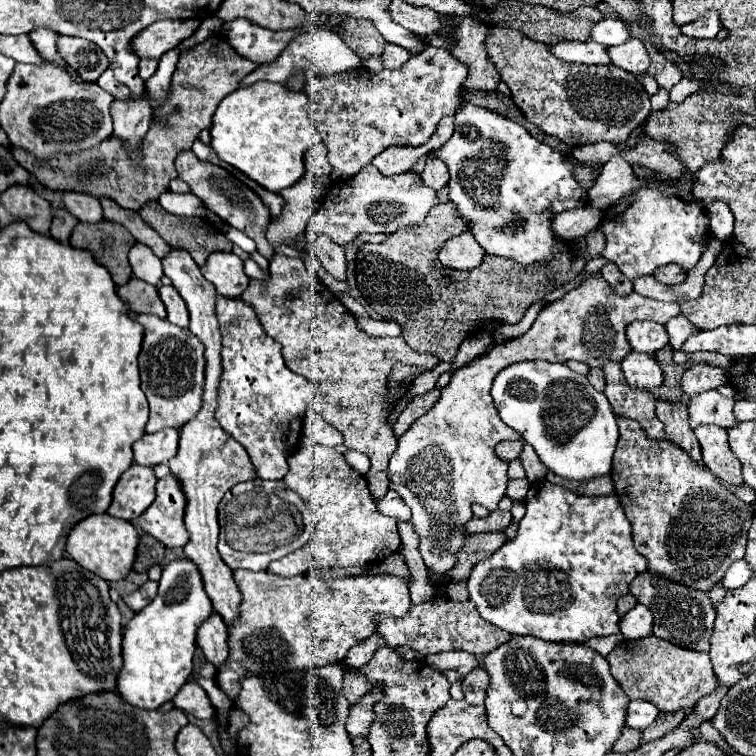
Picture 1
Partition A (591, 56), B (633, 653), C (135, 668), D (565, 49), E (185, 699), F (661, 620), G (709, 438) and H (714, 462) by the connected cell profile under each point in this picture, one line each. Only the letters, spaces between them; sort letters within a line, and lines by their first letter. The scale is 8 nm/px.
A D
B
C
E
F
G H

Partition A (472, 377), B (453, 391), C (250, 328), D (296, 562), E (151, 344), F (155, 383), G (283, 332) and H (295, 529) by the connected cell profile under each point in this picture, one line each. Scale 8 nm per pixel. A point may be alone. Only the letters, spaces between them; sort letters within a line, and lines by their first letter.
A B
C
D
E F
G
H

